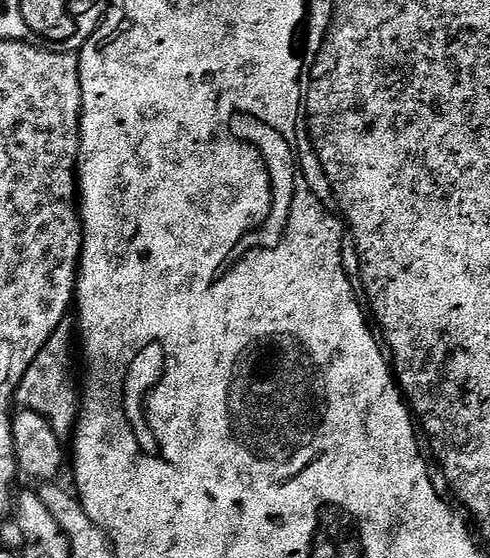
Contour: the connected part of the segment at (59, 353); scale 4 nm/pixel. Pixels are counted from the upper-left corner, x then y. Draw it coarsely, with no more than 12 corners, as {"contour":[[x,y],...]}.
{"contour":[[66,319],[35,355],[16,404],[62,439],[81,416],[75,325]]}

